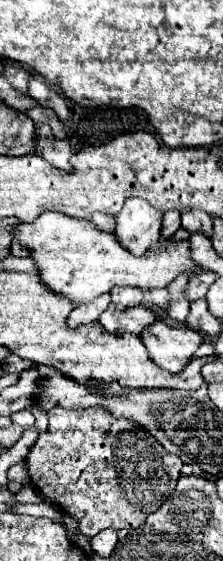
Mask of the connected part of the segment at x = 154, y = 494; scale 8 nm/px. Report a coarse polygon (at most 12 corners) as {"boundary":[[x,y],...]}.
{"boundary":[[53,407],[25,463],[79,531],[139,529],[183,461],[103,409]]}

